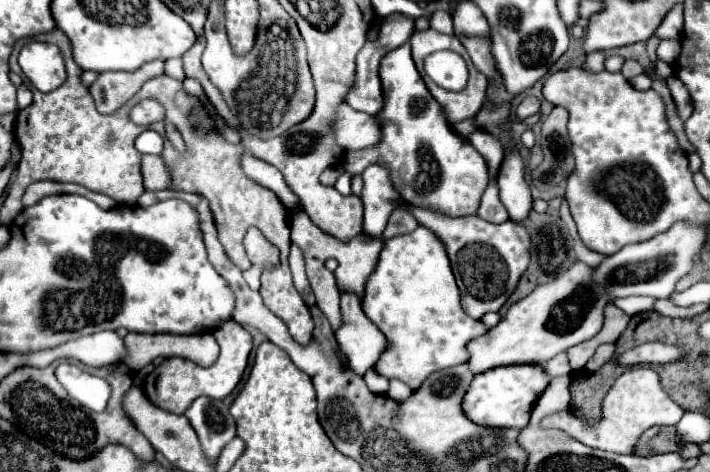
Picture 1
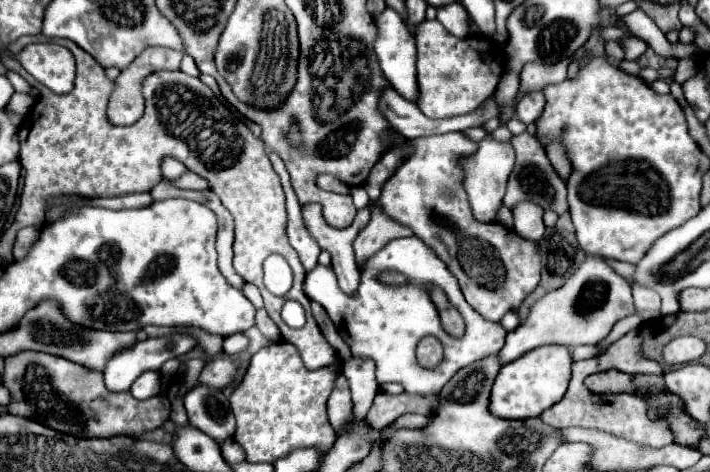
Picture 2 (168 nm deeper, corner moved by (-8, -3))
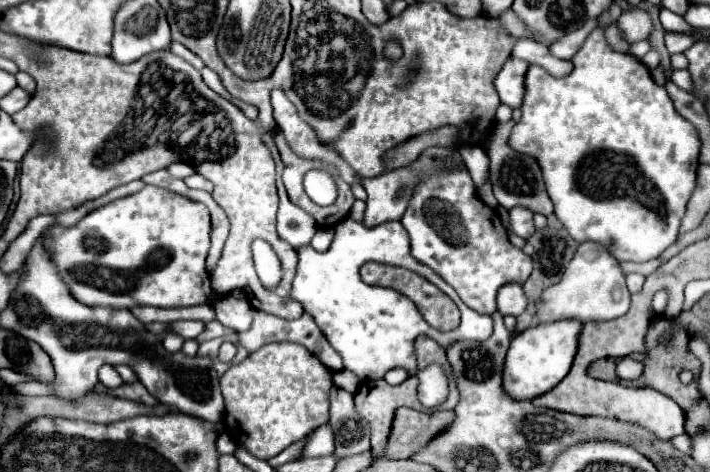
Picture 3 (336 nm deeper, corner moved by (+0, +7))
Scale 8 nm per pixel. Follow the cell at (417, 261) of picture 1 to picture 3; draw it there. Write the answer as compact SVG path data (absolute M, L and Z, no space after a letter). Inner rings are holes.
M345 218L343 222L337 224L335 238L327 252L319 254L311 246L303 246L297 250L297 254L299 254L299 268L293 280L291 298L301 302L303 308L315 318L317 326L321 328L329 344L341 354L345 368L357 374L357 378L361 380L379 380L385 376L385 372L393 368L403 368L409 372L409 376L417 374L417 364L411 364L415 360L411 344L419 334L433 338L445 350L453 346L453 342L487 340L493 334L491 316L483 316L465 306L457 296L457 292L445 280L441 280L437 272L429 270L429 266L417 262L411 256L409 236L401 222L385 222L375 228L365 228L361 226L361 222ZM369 260L409 268L425 276L435 286L439 286L459 306L461 326L451 332L441 332L425 322L417 306L413 306L413 302L409 302L405 294L383 286L365 284L359 276L359 268Z

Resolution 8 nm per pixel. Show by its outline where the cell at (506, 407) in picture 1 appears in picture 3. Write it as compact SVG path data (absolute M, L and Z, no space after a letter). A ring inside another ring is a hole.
M551 322L551 324L533 326L533 328L527 328L521 334L515 334L513 340L511 340L511 346L507 350L507 356L505 356L503 390L517 400L533 400L533 398L545 394L545 390L551 390L553 386L557 386L557 382L561 382L567 376L569 366L573 362L573 354L577 352L579 330L581 330L579 322Z

